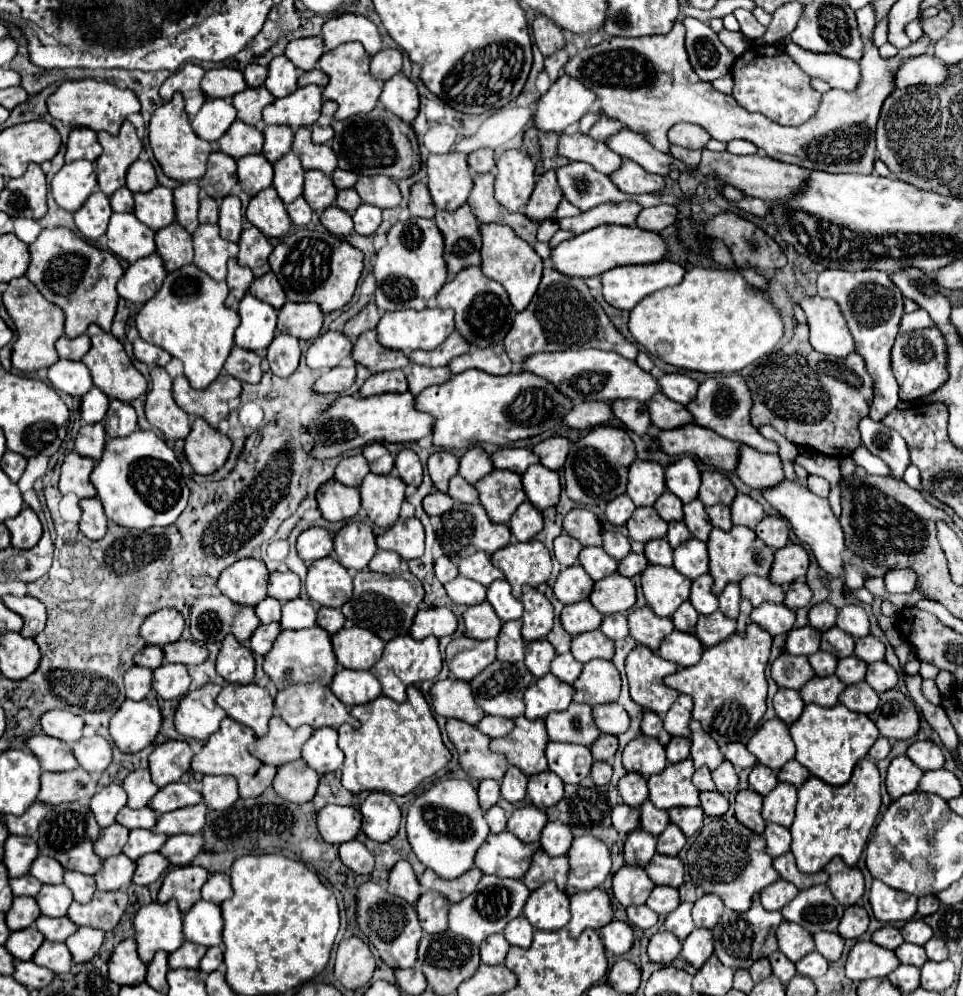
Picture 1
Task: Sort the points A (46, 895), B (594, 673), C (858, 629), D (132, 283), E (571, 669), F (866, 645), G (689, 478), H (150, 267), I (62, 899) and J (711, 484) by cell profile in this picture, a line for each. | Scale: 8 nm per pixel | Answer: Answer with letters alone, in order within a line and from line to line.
A I
B
C
D H
E
F
G
J

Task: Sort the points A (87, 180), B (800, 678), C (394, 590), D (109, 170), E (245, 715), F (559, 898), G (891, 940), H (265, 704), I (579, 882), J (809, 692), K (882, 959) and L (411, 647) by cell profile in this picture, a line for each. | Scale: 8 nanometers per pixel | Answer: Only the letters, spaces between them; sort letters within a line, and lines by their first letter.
A
B
C
D
E H
F
G
I
J
K
L

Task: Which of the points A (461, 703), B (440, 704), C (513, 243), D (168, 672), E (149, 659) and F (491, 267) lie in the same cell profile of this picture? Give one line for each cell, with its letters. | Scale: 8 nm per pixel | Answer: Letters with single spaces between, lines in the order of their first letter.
A B
C F
D
E

